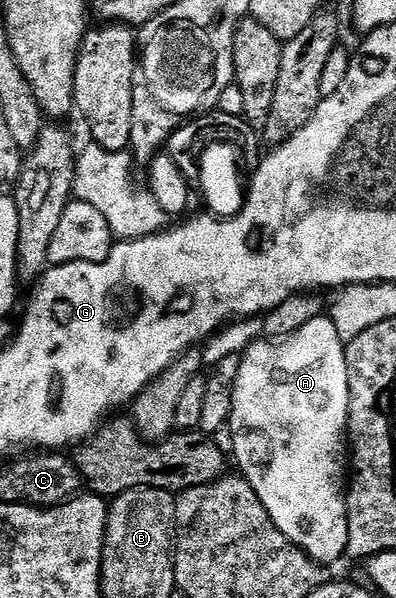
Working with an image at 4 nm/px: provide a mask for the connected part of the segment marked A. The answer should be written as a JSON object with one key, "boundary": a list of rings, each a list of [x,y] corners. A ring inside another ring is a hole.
{"boundary":[[[323,315],[312,319],[312,323],[304,323],[300,331],[281,339],[256,339],[241,354],[237,362],[238,374],[232,377],[234,391],[234,406],[230,416],[228,434],[234,444],[234,457],[238,460],[237,472],[246,478],[246,482],[256,491],[260,503],[268,511],[272,523],[276,523],[278,530],[296,547],[300,547],[313,561],[323,567],[330,567],[333,561],[347,556],[348,547],[348,511],[346,510],[346,494],[344,486],[348,481],[348,426],[350,423],[350,392],[348,391],[348,363],[346,362],[346,345],[341,335],[336,331],[334,322],[329,316]]]}

